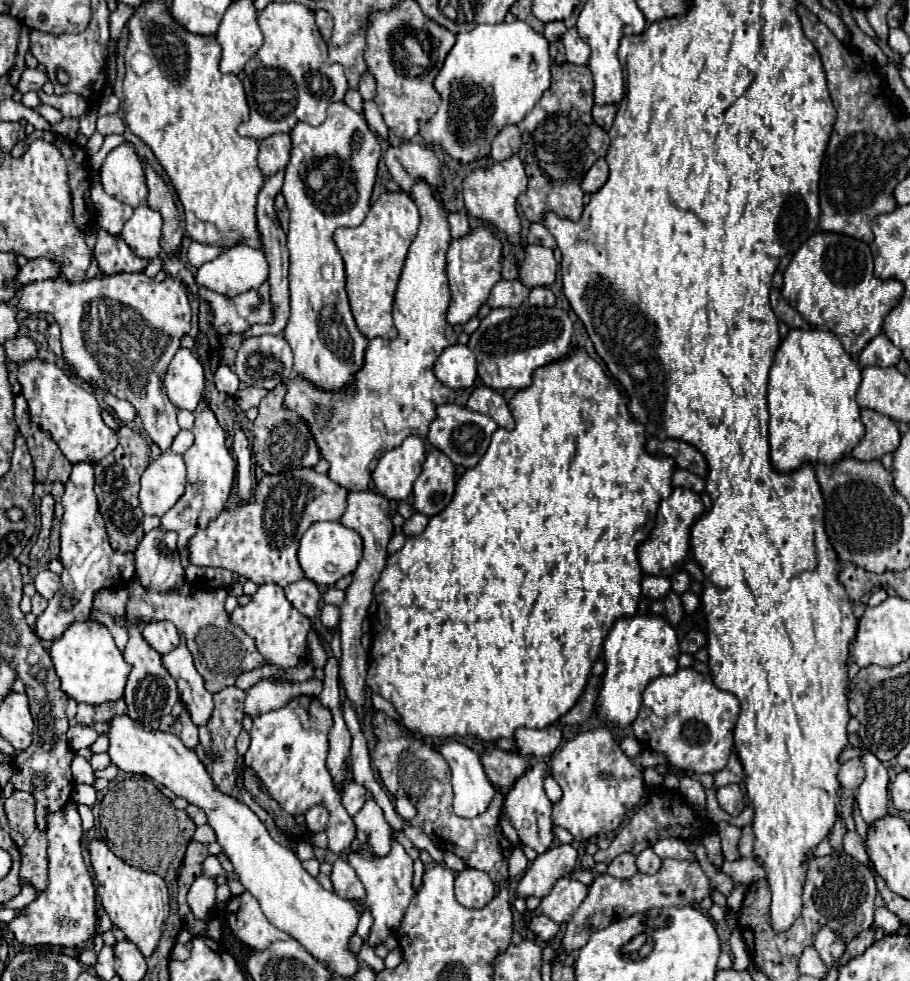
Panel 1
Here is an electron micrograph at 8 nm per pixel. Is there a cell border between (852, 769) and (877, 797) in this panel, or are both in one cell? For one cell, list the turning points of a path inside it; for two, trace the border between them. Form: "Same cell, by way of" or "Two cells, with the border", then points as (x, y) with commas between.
Two cells, with the border (856, 791), (856, 789), (861, 785), (861, 782), (863, 782), (866, 776), (865, 765), (862, 763), (861, 757)

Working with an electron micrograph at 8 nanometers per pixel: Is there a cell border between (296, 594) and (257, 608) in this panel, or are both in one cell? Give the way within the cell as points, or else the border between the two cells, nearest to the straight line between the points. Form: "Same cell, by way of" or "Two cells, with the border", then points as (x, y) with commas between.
Two cells, with the border (284, 589), (287, 600), (303, 616), (311, 619)

